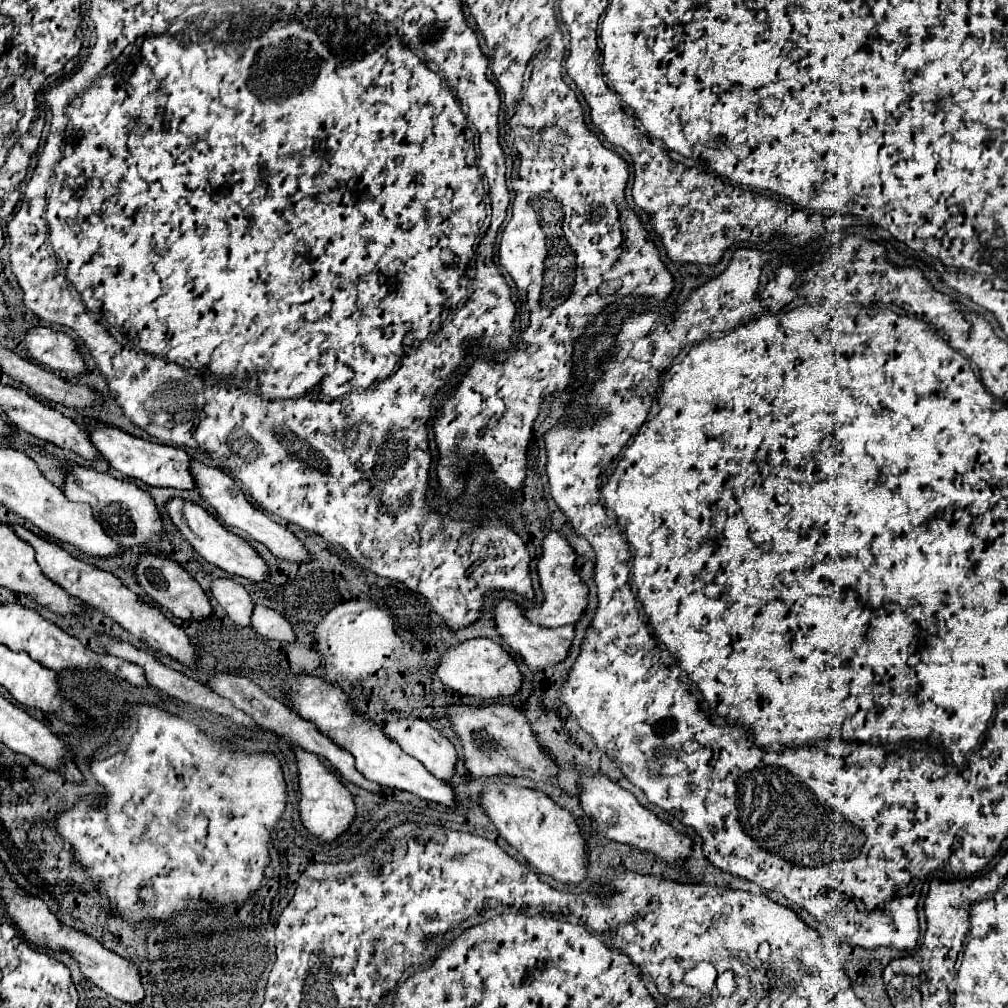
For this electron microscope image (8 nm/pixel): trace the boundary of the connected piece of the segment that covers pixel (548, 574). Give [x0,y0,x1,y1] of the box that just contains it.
[525,531,589,627]

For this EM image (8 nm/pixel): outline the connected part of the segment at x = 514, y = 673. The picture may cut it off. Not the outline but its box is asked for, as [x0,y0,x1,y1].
[437,639,523,703]

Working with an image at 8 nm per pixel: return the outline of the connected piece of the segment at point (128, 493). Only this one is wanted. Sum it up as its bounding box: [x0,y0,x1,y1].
[63,467,165,549]

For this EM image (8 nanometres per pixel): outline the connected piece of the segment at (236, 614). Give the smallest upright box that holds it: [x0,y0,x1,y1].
[211,579,253,627]

